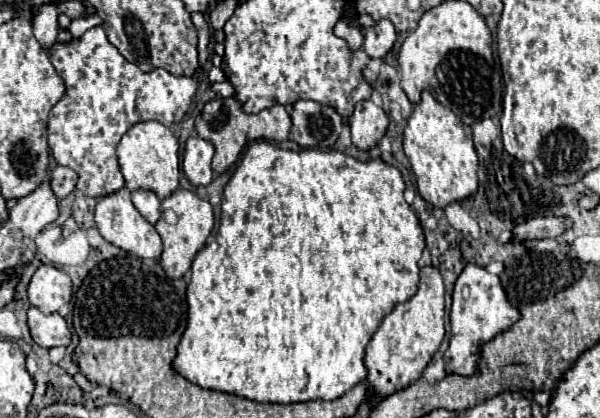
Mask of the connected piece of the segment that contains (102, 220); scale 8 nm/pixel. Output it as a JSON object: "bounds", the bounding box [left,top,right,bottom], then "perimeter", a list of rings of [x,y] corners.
{"bounds":[96,188,162,260],"perimeter":[[[122,188],[114,194],[108,194],[108,196],[102,196],[96,204],[96,224],[98,224],[98,230],[100,234],[112,242],[114,246],[138,256],[138,258],[154,258],[158,260],[162,256],[162,240],[160,240],[160,234],[156,232],[154,224],[150,224],[132,204],[130,200],[130,190]]]}

